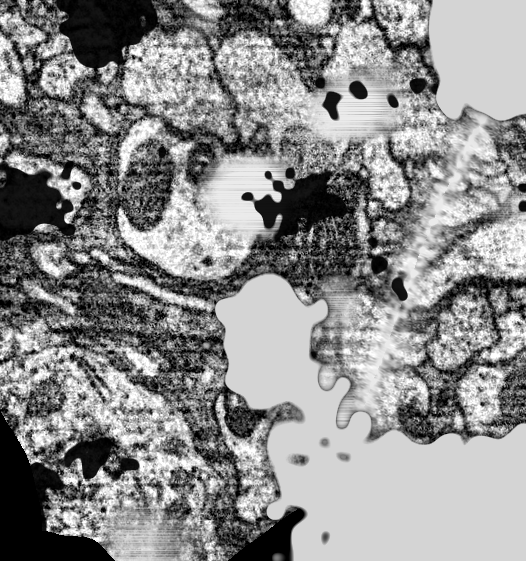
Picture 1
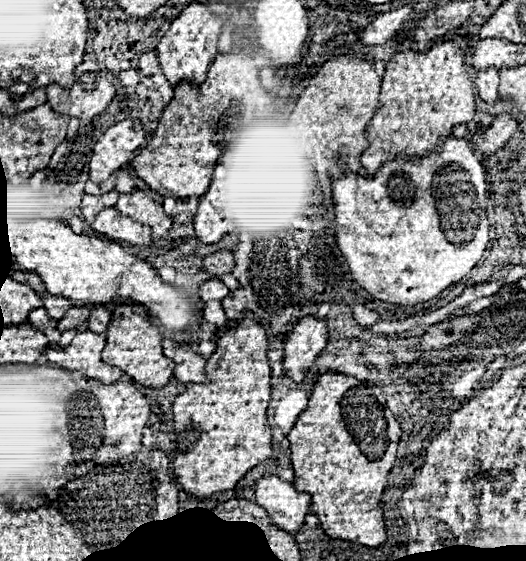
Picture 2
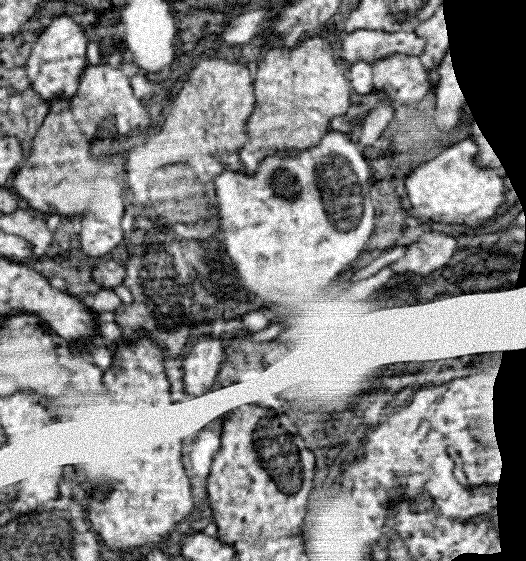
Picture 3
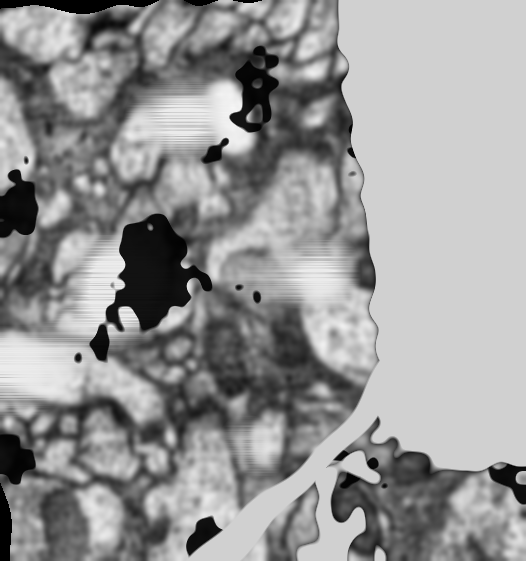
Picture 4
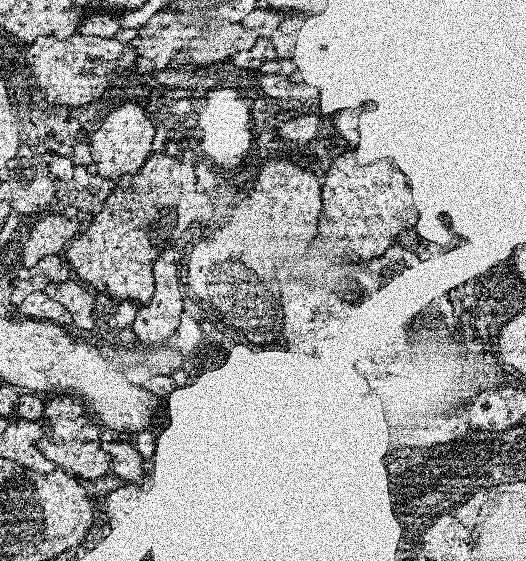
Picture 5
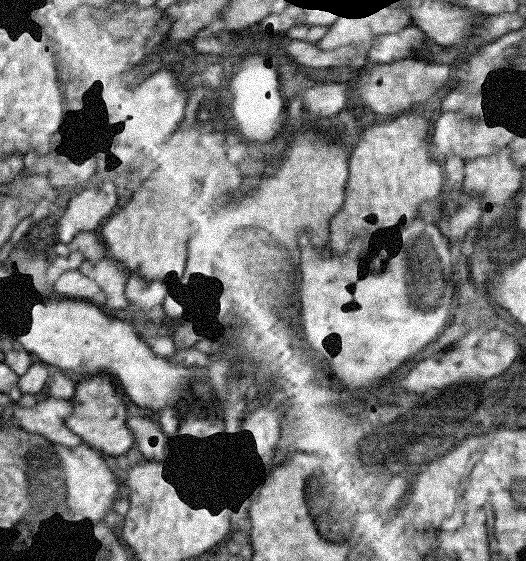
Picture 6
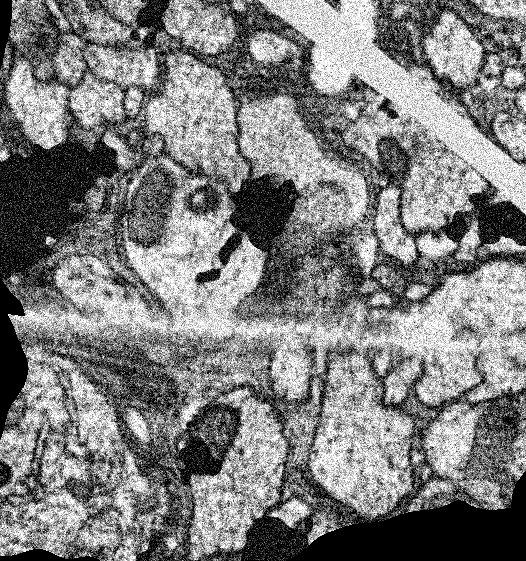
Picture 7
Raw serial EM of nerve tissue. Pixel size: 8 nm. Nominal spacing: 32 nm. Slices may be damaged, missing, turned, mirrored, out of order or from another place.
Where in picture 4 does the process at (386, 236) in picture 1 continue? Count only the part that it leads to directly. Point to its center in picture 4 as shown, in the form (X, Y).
(180, 346)

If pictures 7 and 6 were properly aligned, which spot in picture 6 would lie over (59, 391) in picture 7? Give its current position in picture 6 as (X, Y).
(478, 471)

